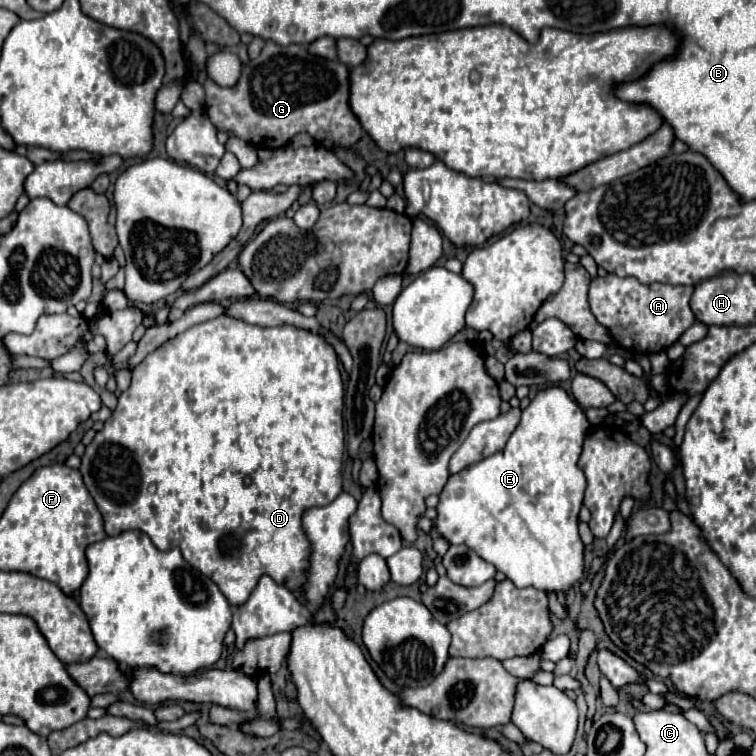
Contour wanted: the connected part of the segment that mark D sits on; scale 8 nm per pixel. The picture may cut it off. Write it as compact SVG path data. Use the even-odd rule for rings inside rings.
M219 315L211 321L191 325L187 331L165 341L159 349L155 349L139 365L135 365L131 373L133 373L133 379L129 389L119 395L119 403L111 419L105 421L105 427L95 435L91 445L87 445L85 455L81 459L81 469L79 469L91 497L95 499L105 519L106 534L119 535L129 529L139 529L151 537L157 549L165 551L177 545L183 557L195 569L201 569L219 585L221 593L227 597L231 605L245 603L263 573L271 575L277 583L283 583L295 593L299 593L301 589L299 585L303 583L303 571L309 565L307 563L309 541L301 527L301 515L305 513L305 509L331 503L341 493L341 467L343 467L345 454L343 429L345 390L341 371L339 371L339 359L333 345L329 345L321 333L297 329L293 325L259 327L259 325L249 325L241 319ZM245 475L251 479L249 485L243 483ZM151 483L157 485L155 495L147 491Z

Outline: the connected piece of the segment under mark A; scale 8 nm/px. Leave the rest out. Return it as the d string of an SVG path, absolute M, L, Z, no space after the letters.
M597 277L591 281L589 305L595 319L605 325L613 339L629 353L657 353L671 347L683 331L695 323L689 299L693 295L693 285L667 285L649 283L643 285L635 277Z

